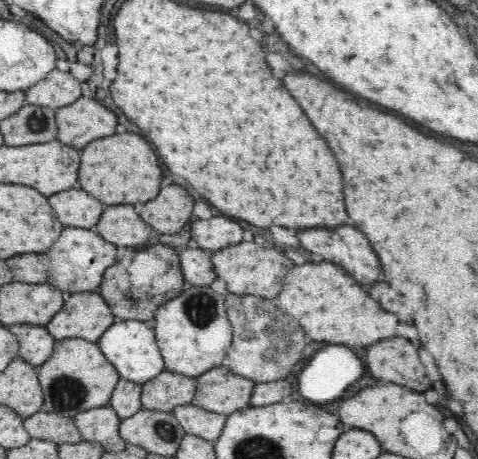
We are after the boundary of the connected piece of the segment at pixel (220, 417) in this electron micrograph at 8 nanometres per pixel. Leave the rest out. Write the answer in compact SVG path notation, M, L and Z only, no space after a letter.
M194 403L178 404L172 411L185 433L214 442L221 435L226 415L213 413Z

